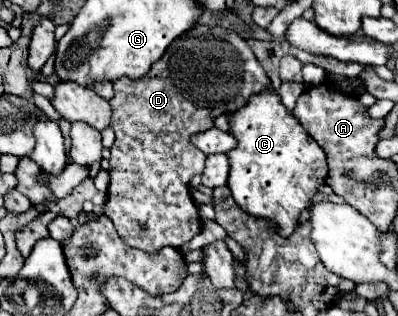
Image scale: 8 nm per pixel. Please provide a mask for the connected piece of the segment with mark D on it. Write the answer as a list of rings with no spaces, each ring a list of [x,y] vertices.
[[[196,23],[192,29],[174,39],[160,61],[152,65],[144,81],[116,81],[114,99],[110,101],[116,141],[110,149],[110,187],[108,201],[104,203],[102,211],[112,219],[126,245],[156,253],[164,245],[178,249],[200,233],[202,221],[188,185],[194,175],[204,171],[206,155],[190,143],[190,137],[198,131],[210,129],[218,115],[242,109],[252,95],[258,95],[270,87],[272,83],[266,71],[254,57],[248,43],[234,29],[220,25],[210,27],[202,23]]]

